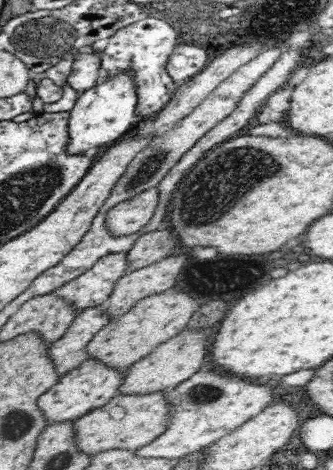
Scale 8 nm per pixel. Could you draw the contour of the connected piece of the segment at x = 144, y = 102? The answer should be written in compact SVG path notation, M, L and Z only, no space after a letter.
M147 16L133 22L110 36L104 50L98 53L99 82L110 82L120 77L129 78L136 95L135 116L139 120L156 116L170 102L177 89L177 84L165 69L166 61L176 46L176 31L164 19Z

